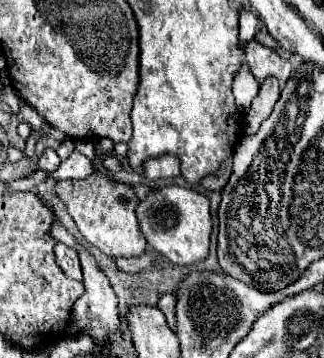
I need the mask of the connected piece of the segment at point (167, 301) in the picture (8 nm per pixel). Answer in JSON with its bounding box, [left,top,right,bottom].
[156,294,176,330]

